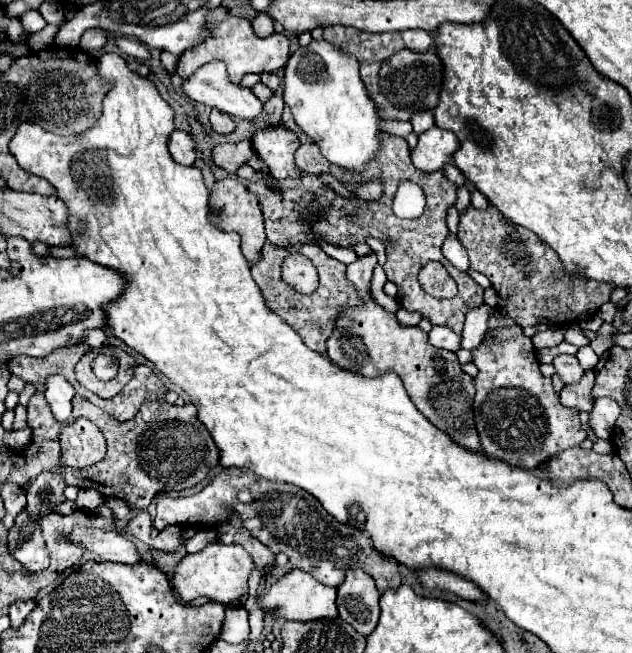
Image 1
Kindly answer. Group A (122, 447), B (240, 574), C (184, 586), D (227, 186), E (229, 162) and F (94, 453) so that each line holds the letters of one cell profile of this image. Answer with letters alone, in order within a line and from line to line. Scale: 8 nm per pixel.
A
B C
D
E
F

